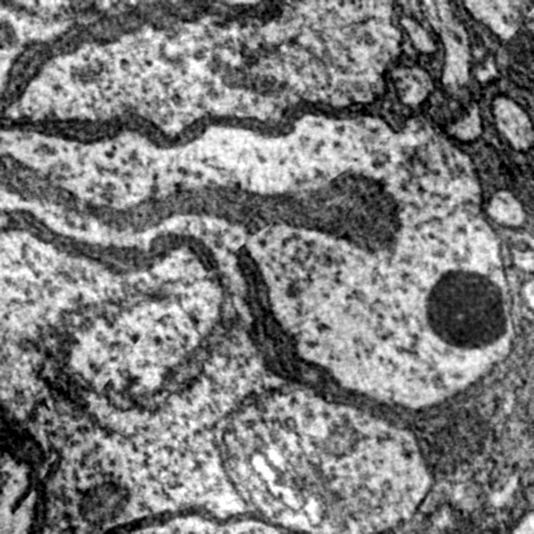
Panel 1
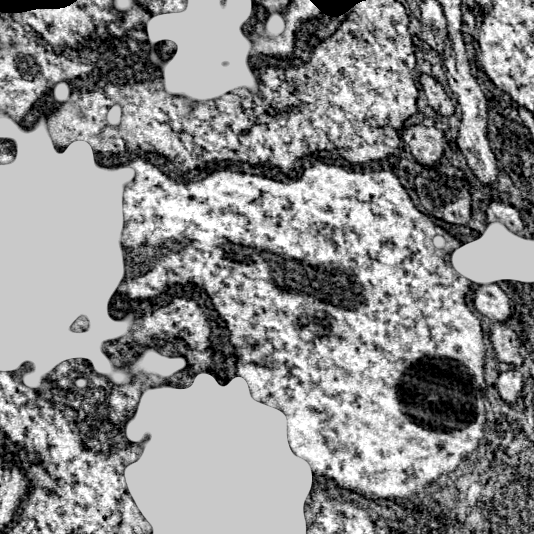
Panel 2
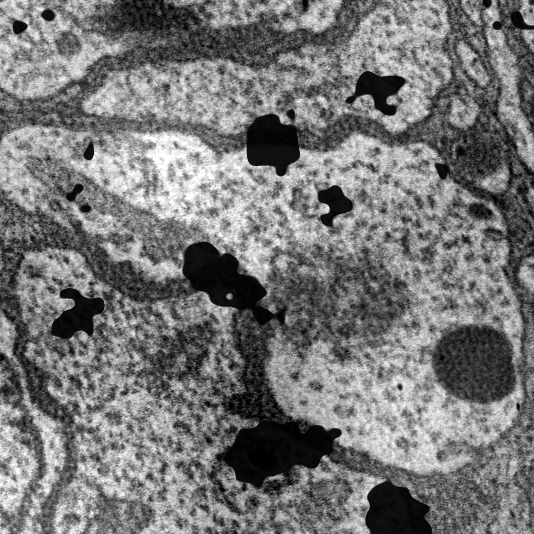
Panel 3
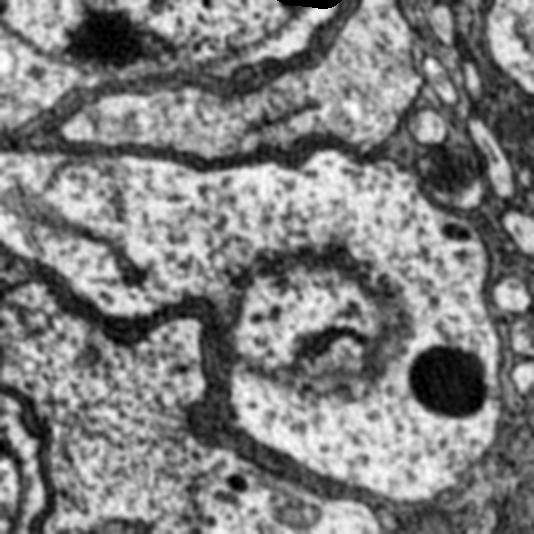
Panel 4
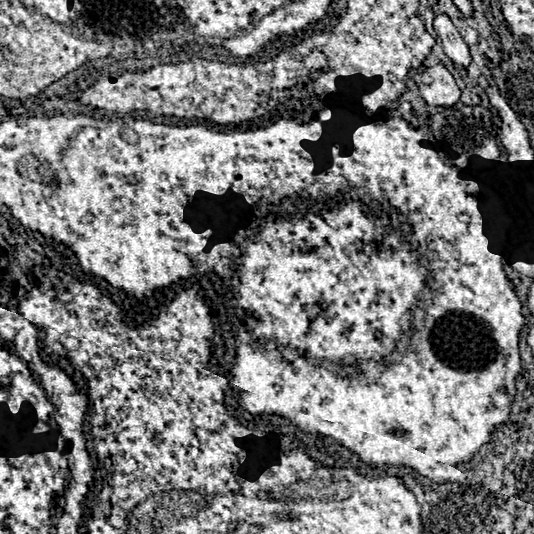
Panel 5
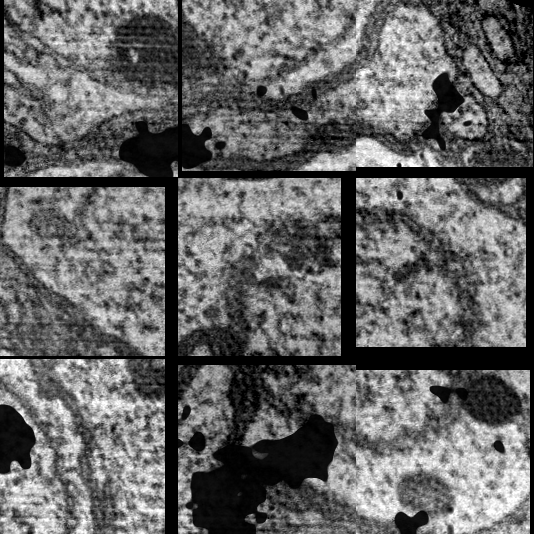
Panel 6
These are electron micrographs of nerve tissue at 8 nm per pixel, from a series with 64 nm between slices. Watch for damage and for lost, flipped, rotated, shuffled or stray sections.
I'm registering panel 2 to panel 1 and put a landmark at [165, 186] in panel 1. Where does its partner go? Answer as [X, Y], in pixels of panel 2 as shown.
[174, 226]

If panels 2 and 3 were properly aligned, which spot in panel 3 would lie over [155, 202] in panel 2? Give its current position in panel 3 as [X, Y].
[194, 173]

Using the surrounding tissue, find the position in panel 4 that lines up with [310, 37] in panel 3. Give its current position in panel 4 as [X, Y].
[279, 60]

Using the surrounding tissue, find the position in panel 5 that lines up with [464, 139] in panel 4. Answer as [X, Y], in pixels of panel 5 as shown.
[477, 101]

